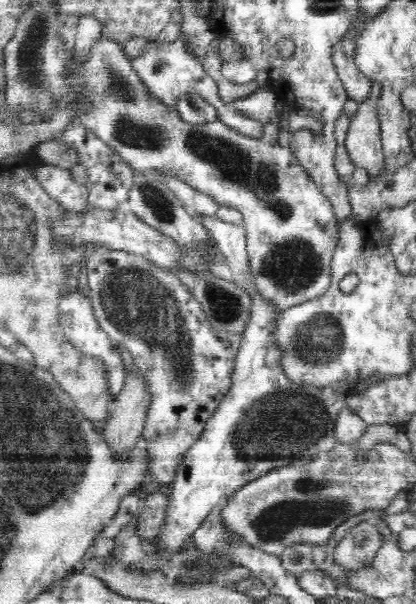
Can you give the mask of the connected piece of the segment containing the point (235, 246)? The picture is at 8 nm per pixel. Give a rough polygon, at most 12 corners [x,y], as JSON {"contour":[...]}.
{"contour":[[194,215],[252,316],[232,384],[178,466],[162,570],[224,499],[334,451],[347,392],[288,380],[282,310],[253,288],[245,225]]}

